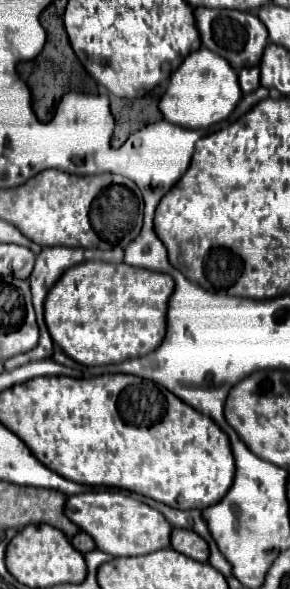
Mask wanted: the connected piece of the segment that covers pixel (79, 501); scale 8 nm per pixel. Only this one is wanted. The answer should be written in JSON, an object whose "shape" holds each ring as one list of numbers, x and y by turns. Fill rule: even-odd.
{"shape":[[85,492,85,494,77,494,71,496,67,500,67,516,85,532,89,532,97,544,99,550,111,554,111,556,145,556,149,552,157,552,163,550,171,544,171,532,173,526,167,522,167,518,157,512,155,508,147,506,145,502,139,502,131,496,119,494,119,492]]}

